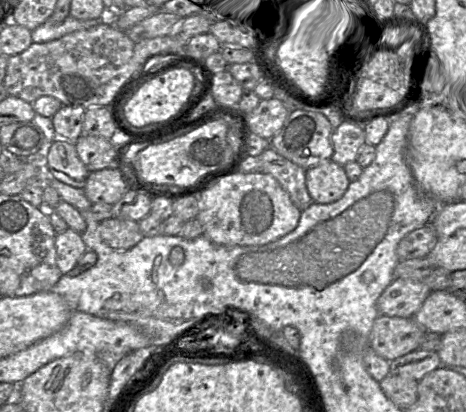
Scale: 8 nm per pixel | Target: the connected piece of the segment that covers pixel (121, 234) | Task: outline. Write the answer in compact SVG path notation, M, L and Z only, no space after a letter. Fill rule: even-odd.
M114 217L100 222L99 234L107 245L117 250L128 250L144 238L138 222Z

